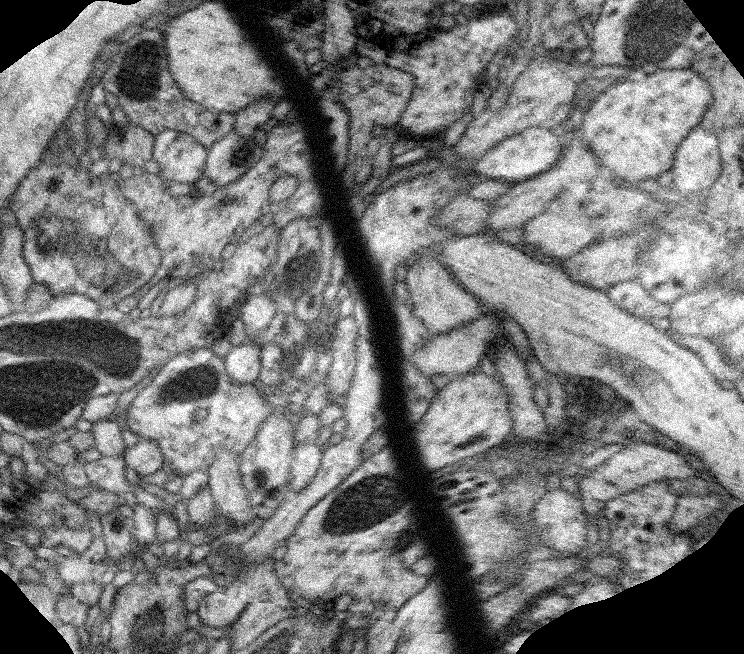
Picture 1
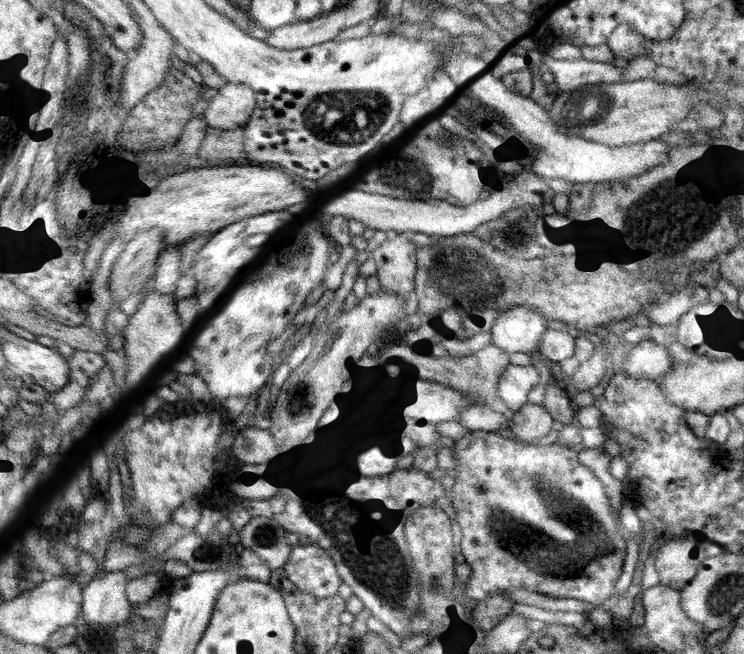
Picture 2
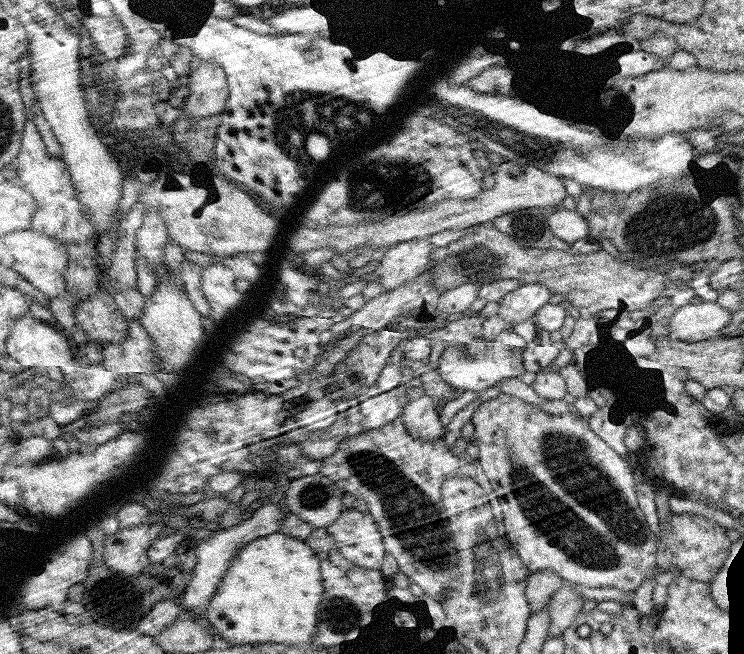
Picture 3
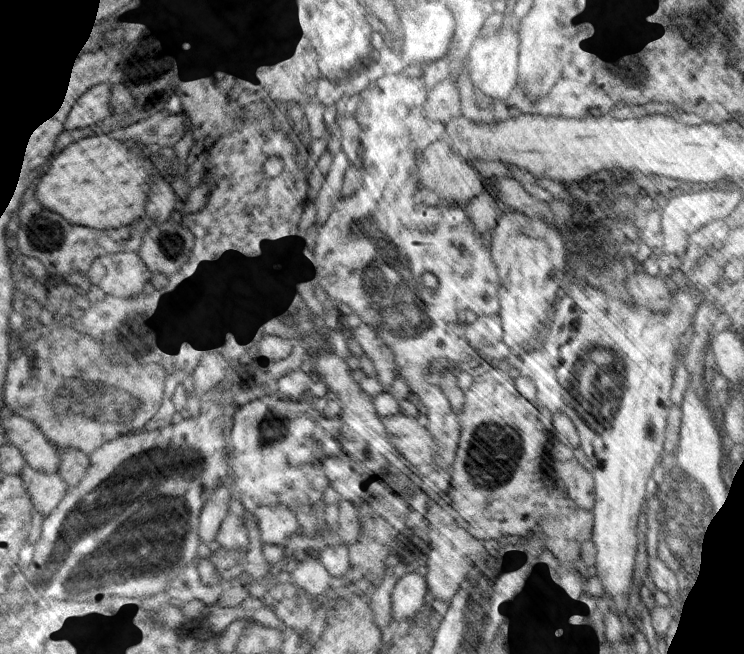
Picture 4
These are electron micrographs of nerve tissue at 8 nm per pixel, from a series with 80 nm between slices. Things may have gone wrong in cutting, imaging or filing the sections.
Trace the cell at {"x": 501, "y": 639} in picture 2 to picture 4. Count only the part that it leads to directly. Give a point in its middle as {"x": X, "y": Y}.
{"x": 46, "y": 492}

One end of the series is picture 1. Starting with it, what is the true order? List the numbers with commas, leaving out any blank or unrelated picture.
1, 4, 3, 2

